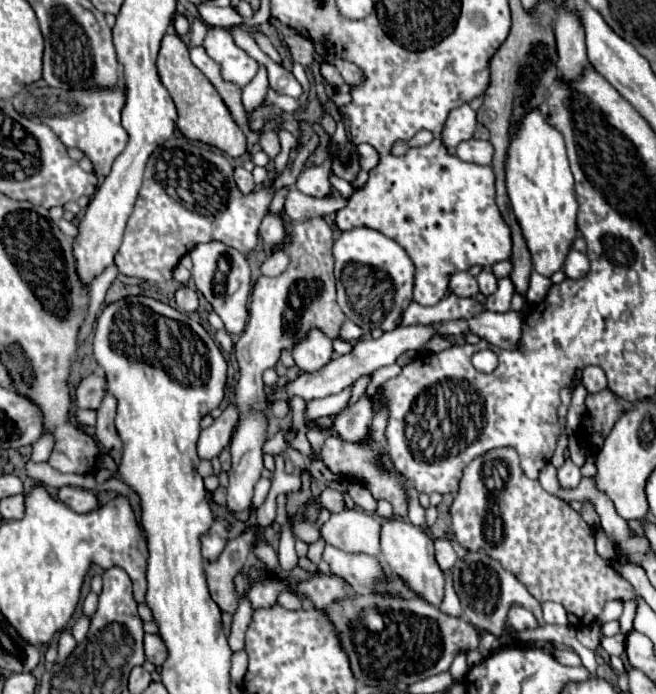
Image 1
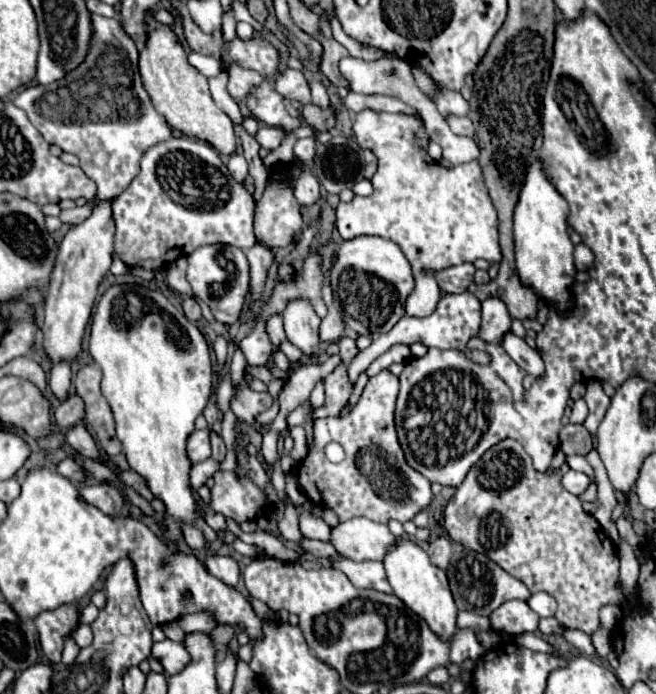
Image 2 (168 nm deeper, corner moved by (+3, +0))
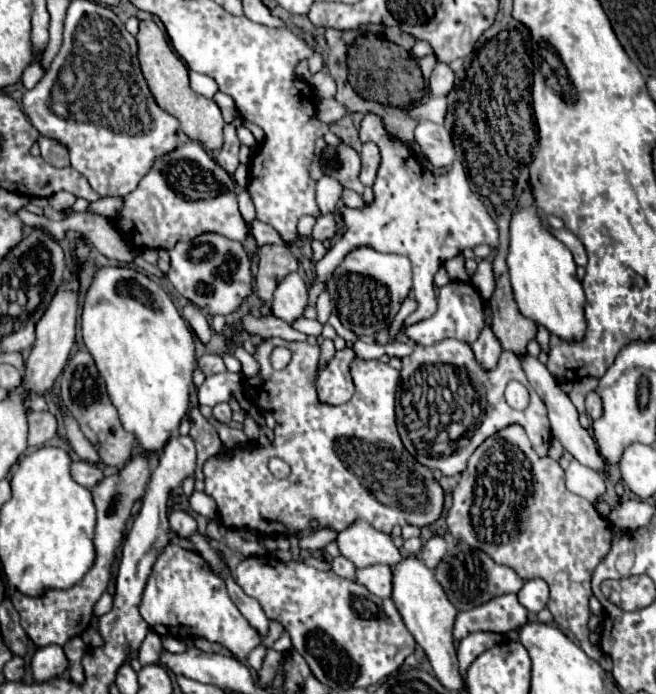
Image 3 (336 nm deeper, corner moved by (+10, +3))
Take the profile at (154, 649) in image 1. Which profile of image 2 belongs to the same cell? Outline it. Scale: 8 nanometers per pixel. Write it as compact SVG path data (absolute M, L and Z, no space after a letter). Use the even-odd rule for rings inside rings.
M171 639L153 643L151 655L165 667L165 673L169 673L169 675L181 673L183 665L187 665L187 661L191 661L191 657L187 657L187 649L183 649L181 643L175 643Z

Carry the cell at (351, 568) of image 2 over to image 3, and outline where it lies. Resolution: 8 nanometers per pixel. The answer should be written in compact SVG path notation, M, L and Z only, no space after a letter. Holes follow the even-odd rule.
M384 564L356 568L356 582L366 586L372 594L376 594L380 598L390 598L392 570L390 570L390 566L384 566Z

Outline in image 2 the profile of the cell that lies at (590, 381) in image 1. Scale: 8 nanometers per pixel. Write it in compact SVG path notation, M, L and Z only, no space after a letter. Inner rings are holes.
M593 381L593 383L587 383L585 401L589 405L589 417L587 417L587 421L583 425L591 435L595 435L599 423L603 421L603 417L605 417L605 413L609 409L609 397L603 393L601 385L597 381Z

